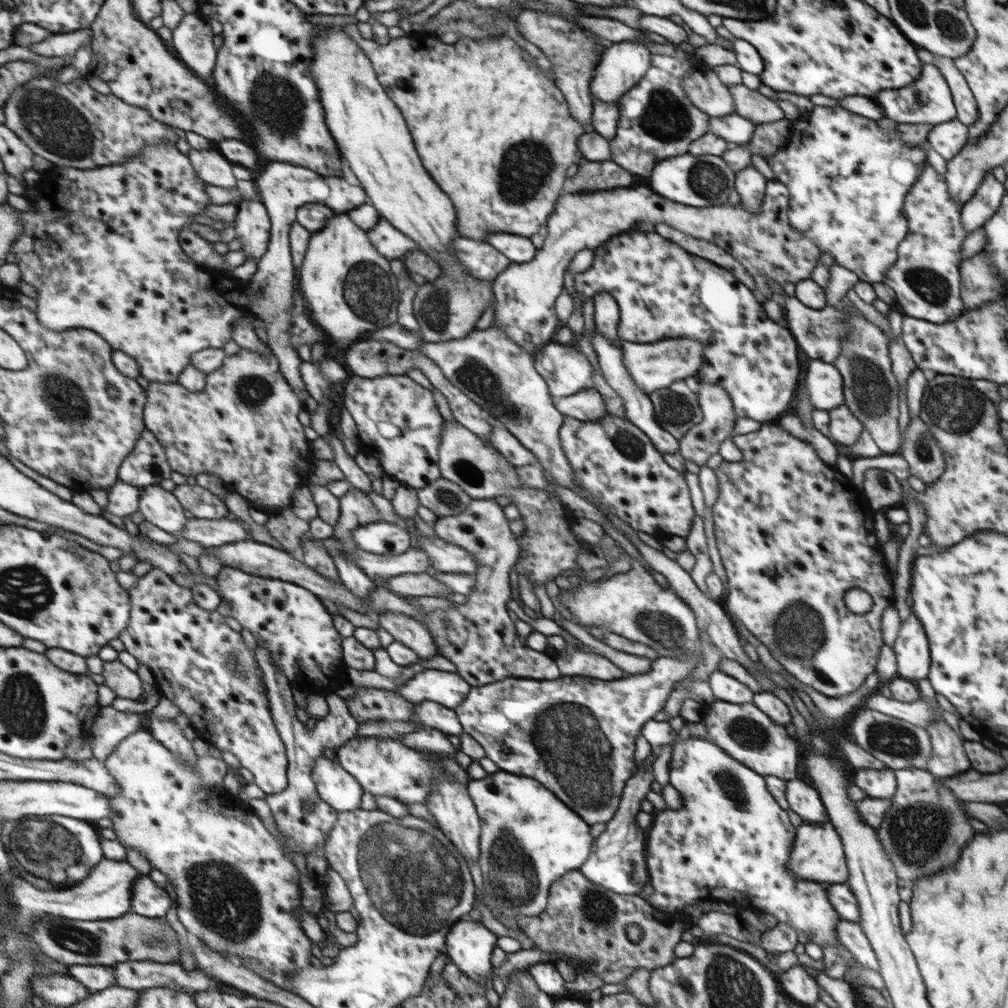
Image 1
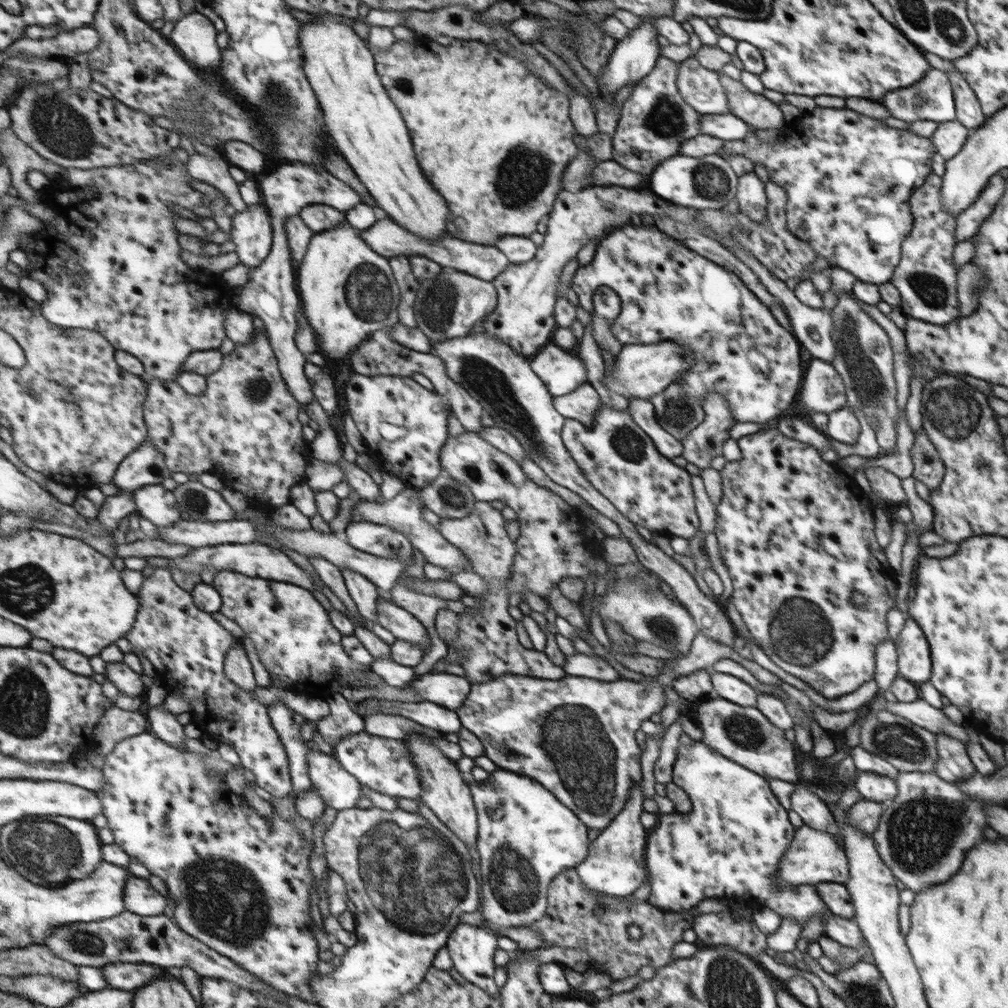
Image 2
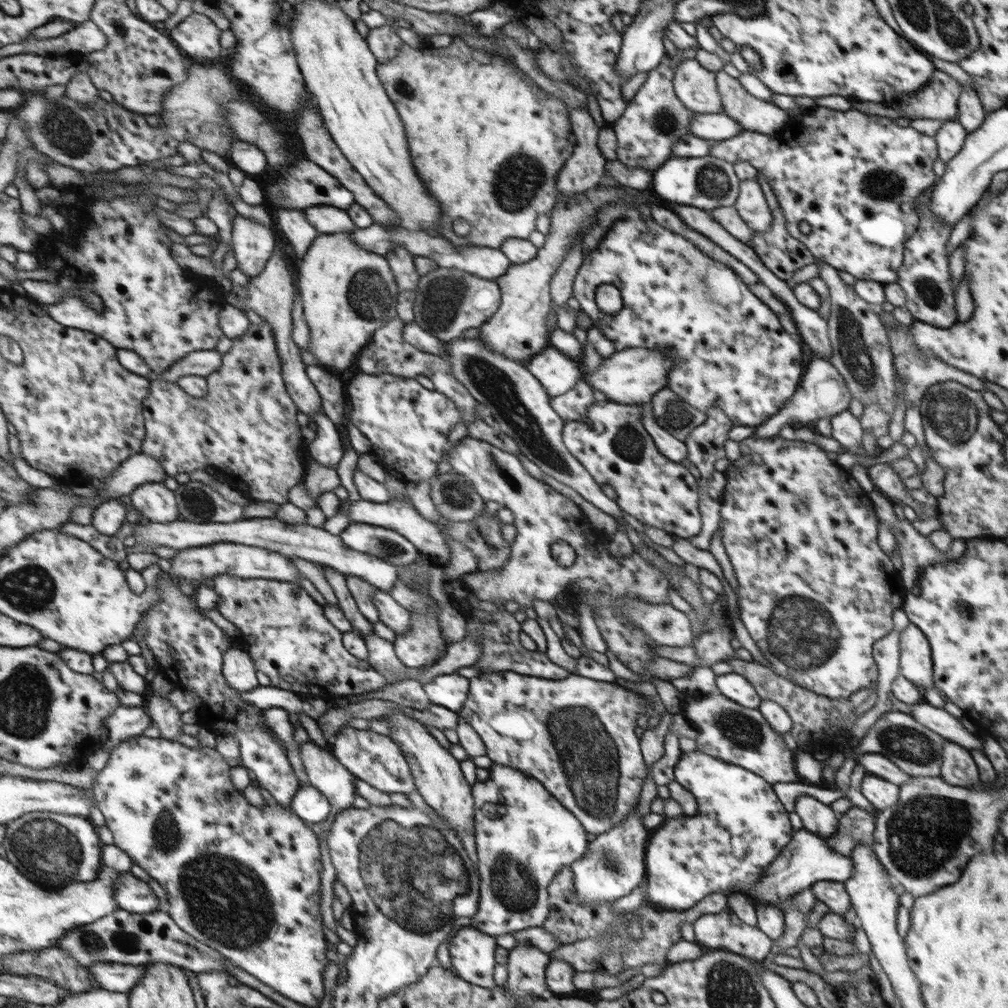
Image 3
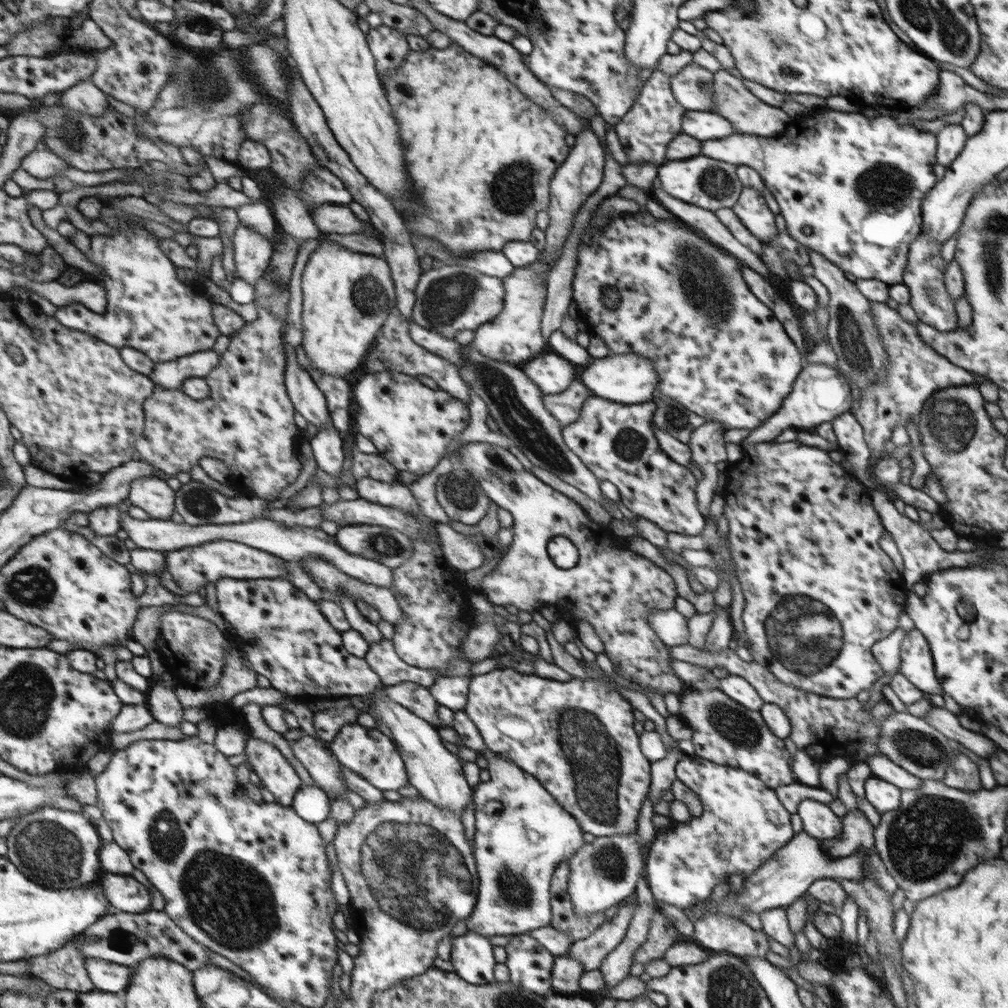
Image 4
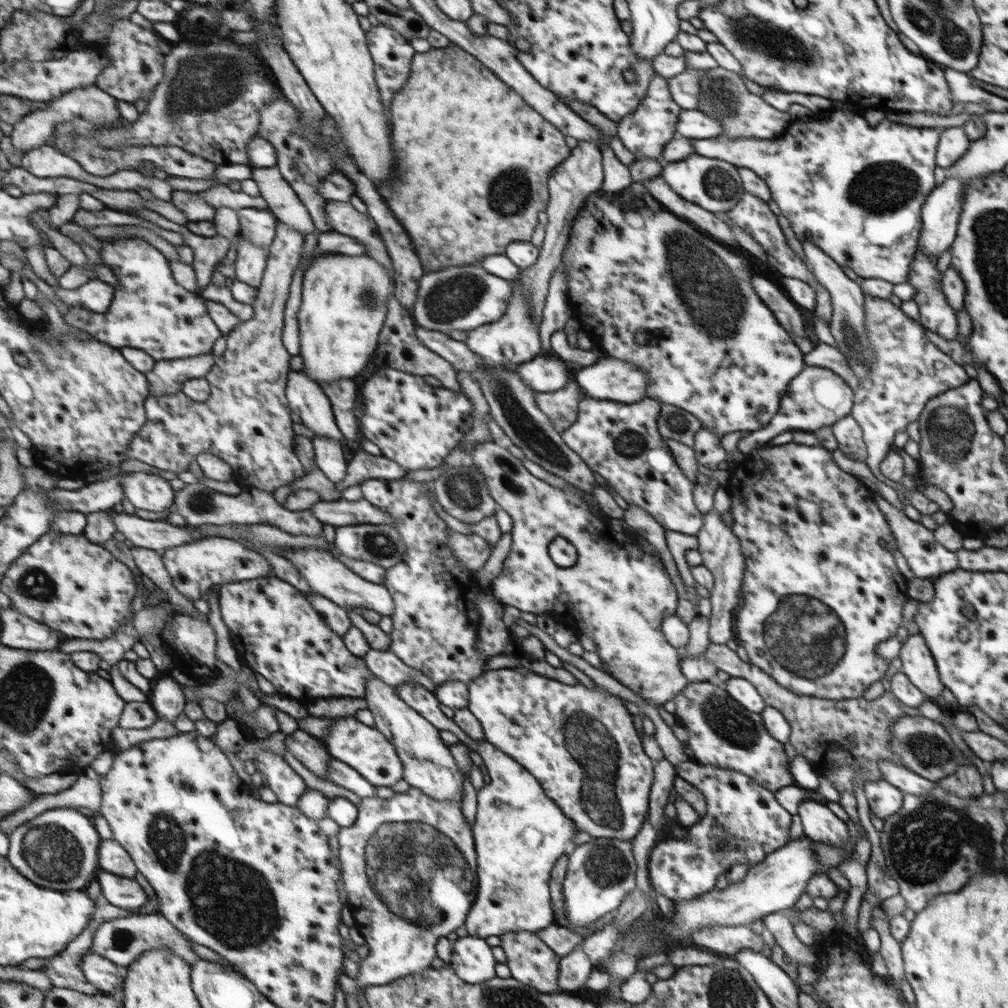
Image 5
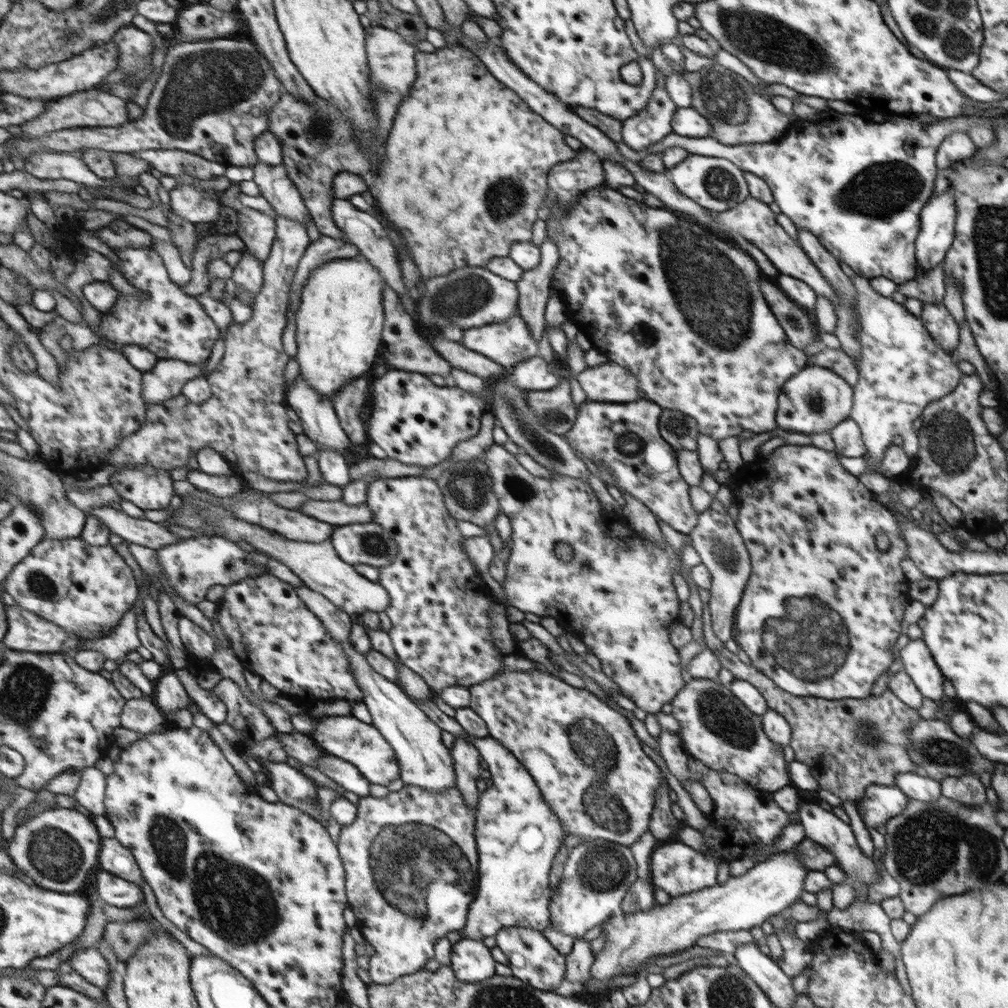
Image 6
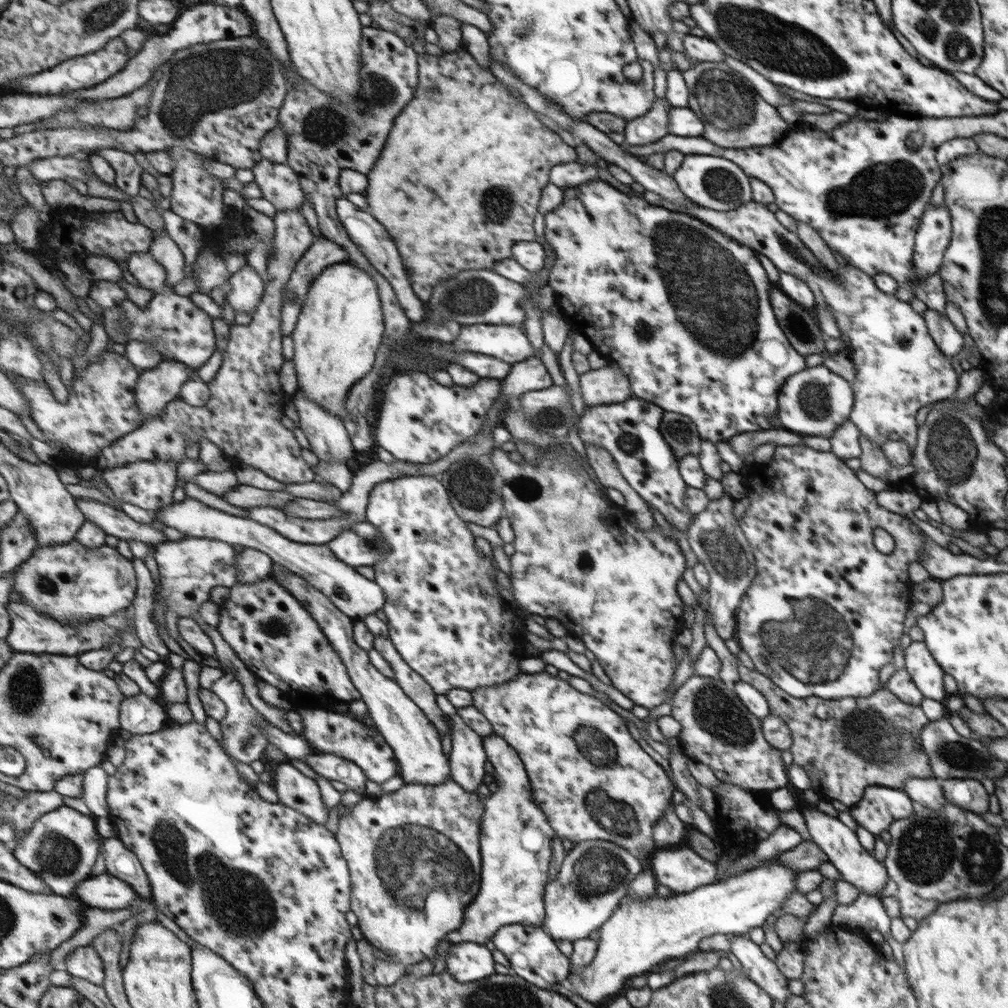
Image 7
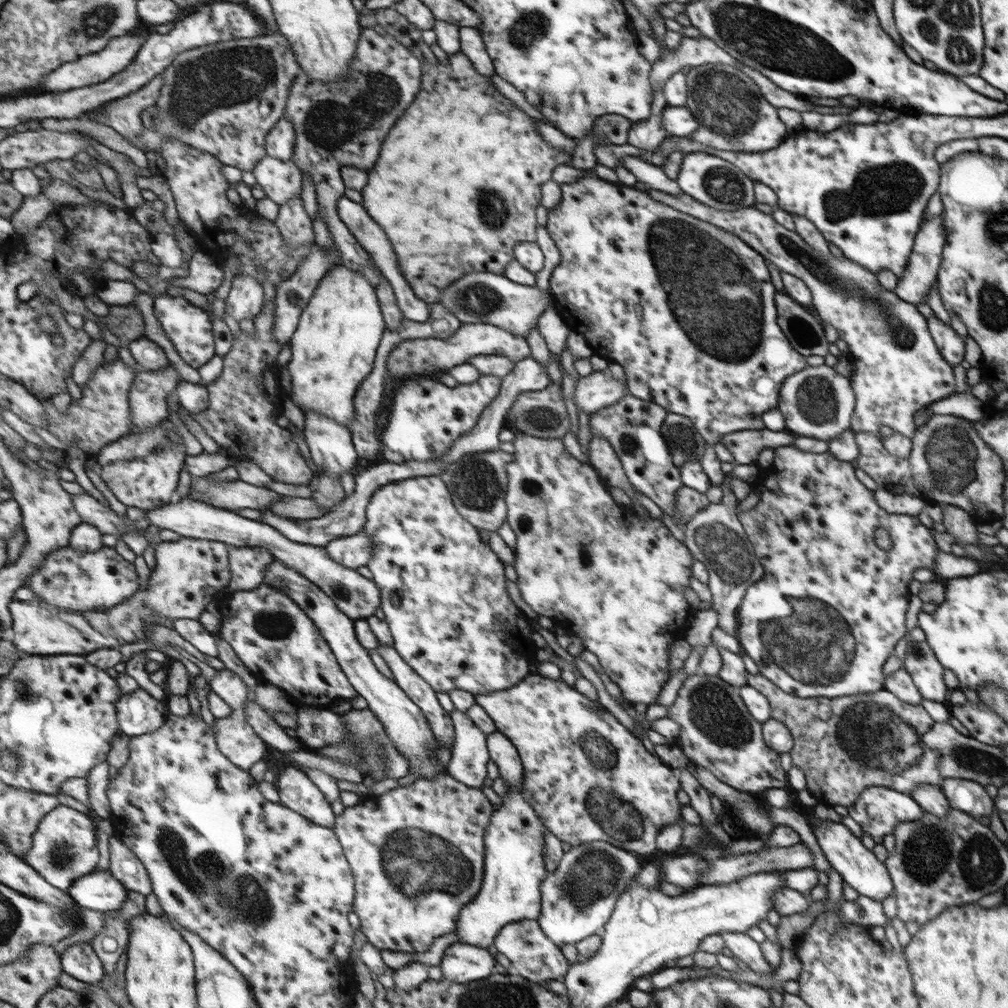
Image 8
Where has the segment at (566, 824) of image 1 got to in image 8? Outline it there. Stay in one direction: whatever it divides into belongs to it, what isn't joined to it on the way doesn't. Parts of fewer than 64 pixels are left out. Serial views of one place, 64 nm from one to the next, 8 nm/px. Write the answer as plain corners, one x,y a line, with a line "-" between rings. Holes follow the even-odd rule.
493,732
487,735
486,744
489,758
498,766
500,778
506,780
510,787
504,796
501,804
493,804
493,821
490,823
487,836
485,837
485,847
487,848
484,864
484,877
482,879
481,890
473,901
465,905
461,910
460,920
457,922
455,933
460,937
460,943
470,943
479,947
488,948
496,942
498,933
506,925
513,924
525,919
538,919
541,913
541,884
546,879
545,866
545,834
547,829
542,823
541,815
530,806
524,795
525,765
520,752
513,740
506,738
502,732

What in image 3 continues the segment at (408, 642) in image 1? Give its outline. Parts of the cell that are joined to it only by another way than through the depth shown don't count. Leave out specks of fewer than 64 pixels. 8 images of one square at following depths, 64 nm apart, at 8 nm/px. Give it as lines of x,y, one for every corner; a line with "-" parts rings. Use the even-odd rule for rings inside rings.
377,589
373,595
373,602
380,612
380,621
396,635
406,634
413,630
412,616
386,591

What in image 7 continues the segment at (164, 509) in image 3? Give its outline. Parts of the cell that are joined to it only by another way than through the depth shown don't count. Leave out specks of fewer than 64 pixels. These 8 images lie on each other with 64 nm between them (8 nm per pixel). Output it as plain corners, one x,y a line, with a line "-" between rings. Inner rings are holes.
168,460
142,461
126,466
108,467
104,477
119,501
130,502
153,514
175,503
174,494
178,488
179,466
178,462
168,462

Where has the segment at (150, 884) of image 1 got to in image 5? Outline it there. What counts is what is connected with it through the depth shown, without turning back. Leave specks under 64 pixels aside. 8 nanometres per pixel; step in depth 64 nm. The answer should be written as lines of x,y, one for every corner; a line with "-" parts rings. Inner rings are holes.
106,870
100,871
98,879
106,898
124,910
136,912
150,902
148,892
136,879
121,877

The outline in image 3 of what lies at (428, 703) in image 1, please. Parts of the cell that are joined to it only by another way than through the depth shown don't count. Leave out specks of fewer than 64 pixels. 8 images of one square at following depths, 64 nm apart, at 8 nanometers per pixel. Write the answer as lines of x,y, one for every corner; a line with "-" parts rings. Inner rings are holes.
364,699
351,702
346,708
332,708
324,718
318,720
318,726
326,740
341,732
341,728
348,724
350,719
362,719
371,721
374,718
386,716
392,710
402,710
406,714
414,716
427,727
436,727
441,731
450,728
454,730
458,724
459,713
448,710
445,706
430,703
424,709
414,709
402,704
395,704
384,699

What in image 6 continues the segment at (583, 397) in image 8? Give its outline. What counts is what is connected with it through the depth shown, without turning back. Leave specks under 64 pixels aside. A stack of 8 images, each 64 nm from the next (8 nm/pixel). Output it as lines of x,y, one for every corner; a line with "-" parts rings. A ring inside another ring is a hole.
610,360
575,374
586,400
624,403
641,398
641,382
625,366

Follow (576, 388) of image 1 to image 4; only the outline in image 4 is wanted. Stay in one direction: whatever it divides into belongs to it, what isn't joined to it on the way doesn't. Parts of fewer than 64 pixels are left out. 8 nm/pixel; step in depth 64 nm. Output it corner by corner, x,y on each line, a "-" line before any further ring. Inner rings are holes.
551,351
524,362
522,371
542,389
544,394
564,393
578,379
580,368

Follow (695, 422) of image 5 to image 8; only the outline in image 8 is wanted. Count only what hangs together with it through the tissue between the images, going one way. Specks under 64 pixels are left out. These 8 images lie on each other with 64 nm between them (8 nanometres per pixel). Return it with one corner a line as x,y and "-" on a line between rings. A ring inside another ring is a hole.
669,413
663,426
665,437
672,448
673,459
678,468
688,459
700,461
706,442
687,416

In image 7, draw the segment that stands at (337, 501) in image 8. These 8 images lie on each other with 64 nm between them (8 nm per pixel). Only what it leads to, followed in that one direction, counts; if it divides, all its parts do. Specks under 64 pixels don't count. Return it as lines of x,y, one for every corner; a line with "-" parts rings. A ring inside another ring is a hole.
302,389
292,397
292,401
299,411
301,428
320,460
354,458
356,446
342,417
310,399

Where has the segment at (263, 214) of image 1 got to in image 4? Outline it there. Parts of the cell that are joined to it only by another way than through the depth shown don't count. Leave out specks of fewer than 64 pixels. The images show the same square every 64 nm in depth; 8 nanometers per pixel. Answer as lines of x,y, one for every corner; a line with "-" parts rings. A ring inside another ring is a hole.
242,222
234,240
235,260
240,278
255,285
271,268
276,254
272,237

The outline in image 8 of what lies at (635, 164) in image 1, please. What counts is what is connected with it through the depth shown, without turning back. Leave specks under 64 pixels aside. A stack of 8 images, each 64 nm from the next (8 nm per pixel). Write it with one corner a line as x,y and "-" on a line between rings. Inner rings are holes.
654,114
644,121
632,122
627,135
627,144
642,149
645,153
657,152
668,137
662,114

